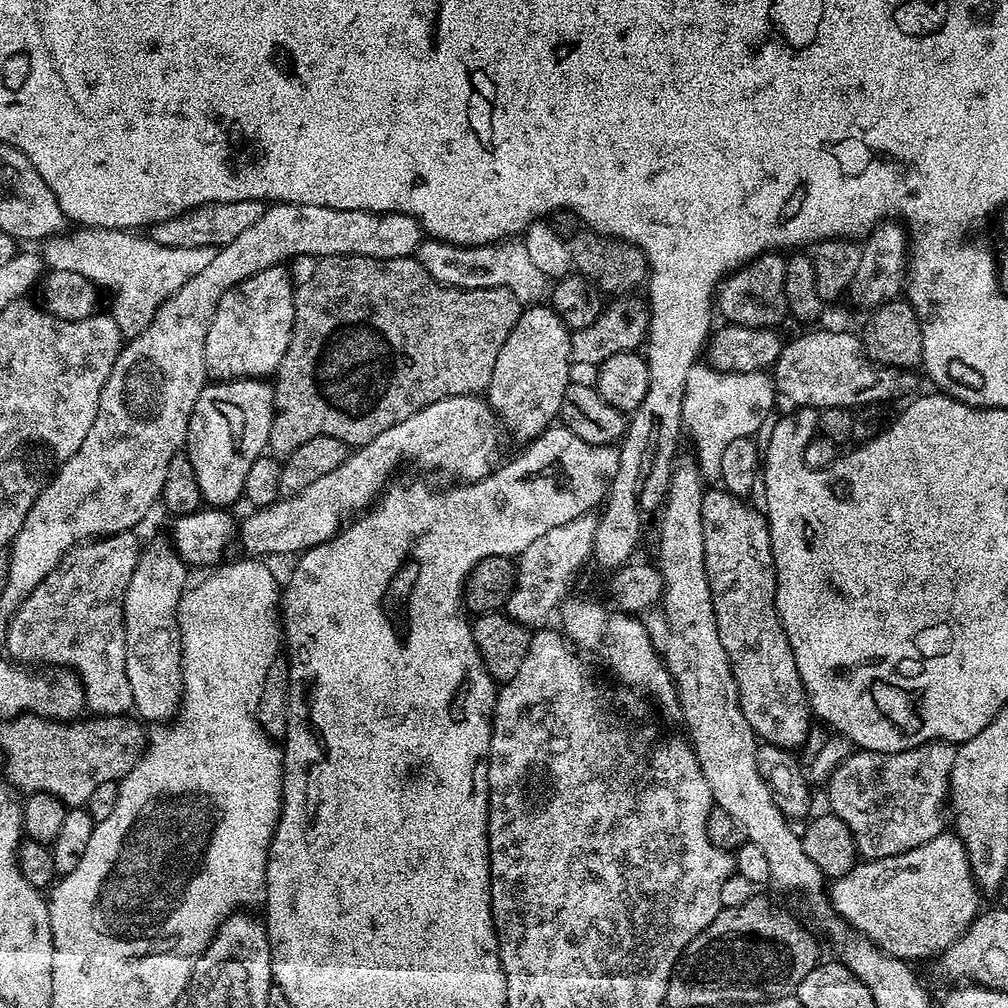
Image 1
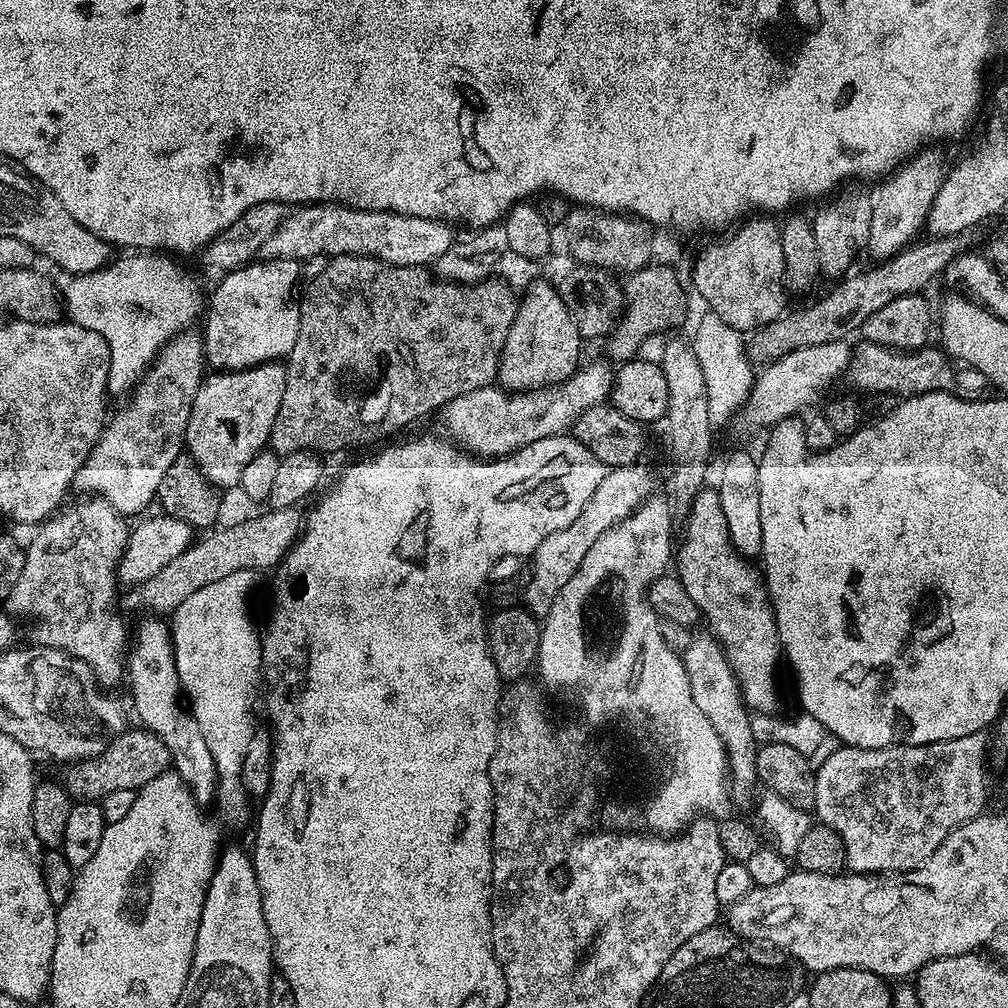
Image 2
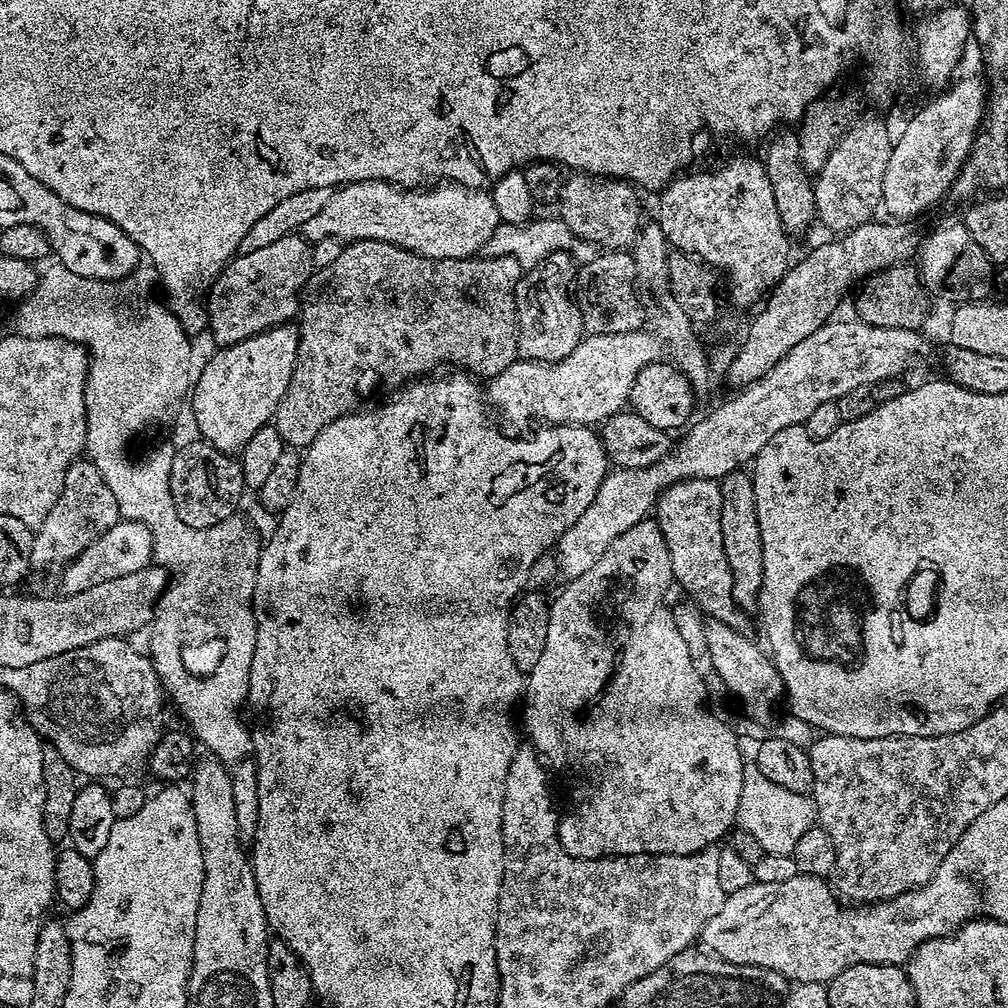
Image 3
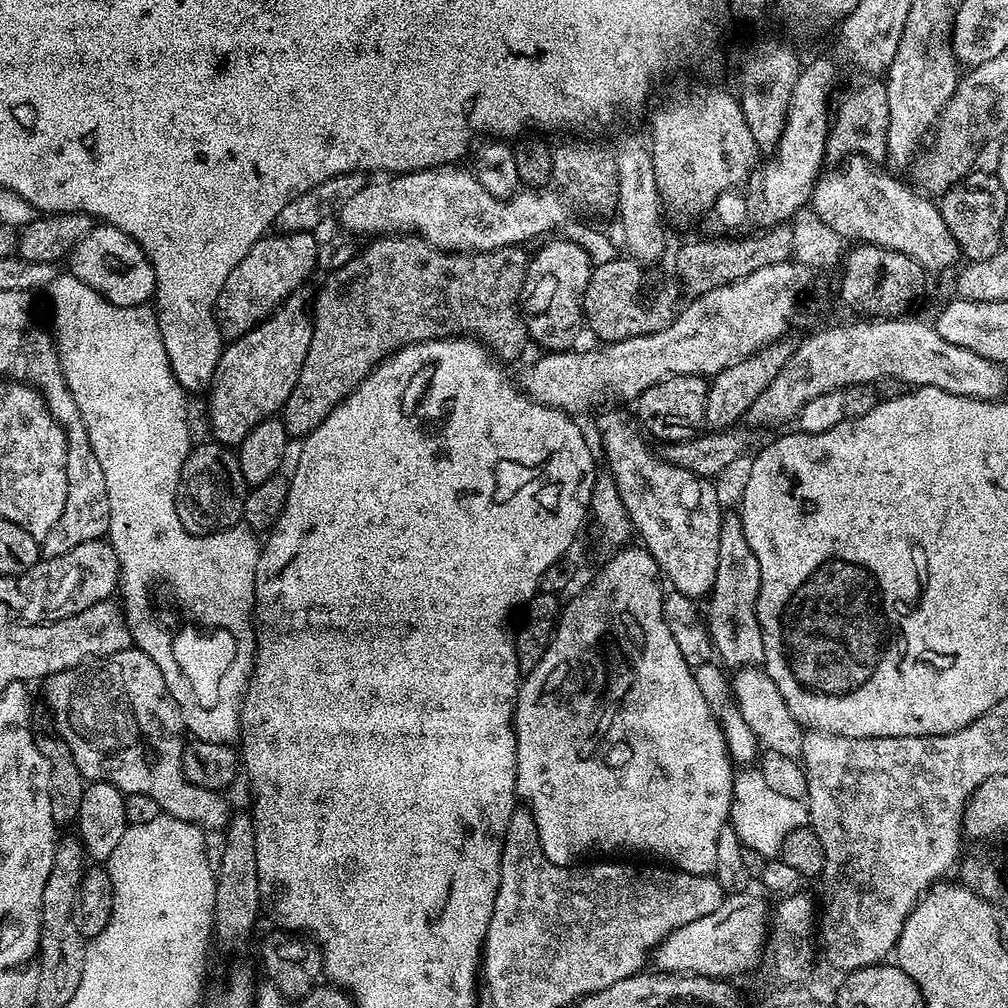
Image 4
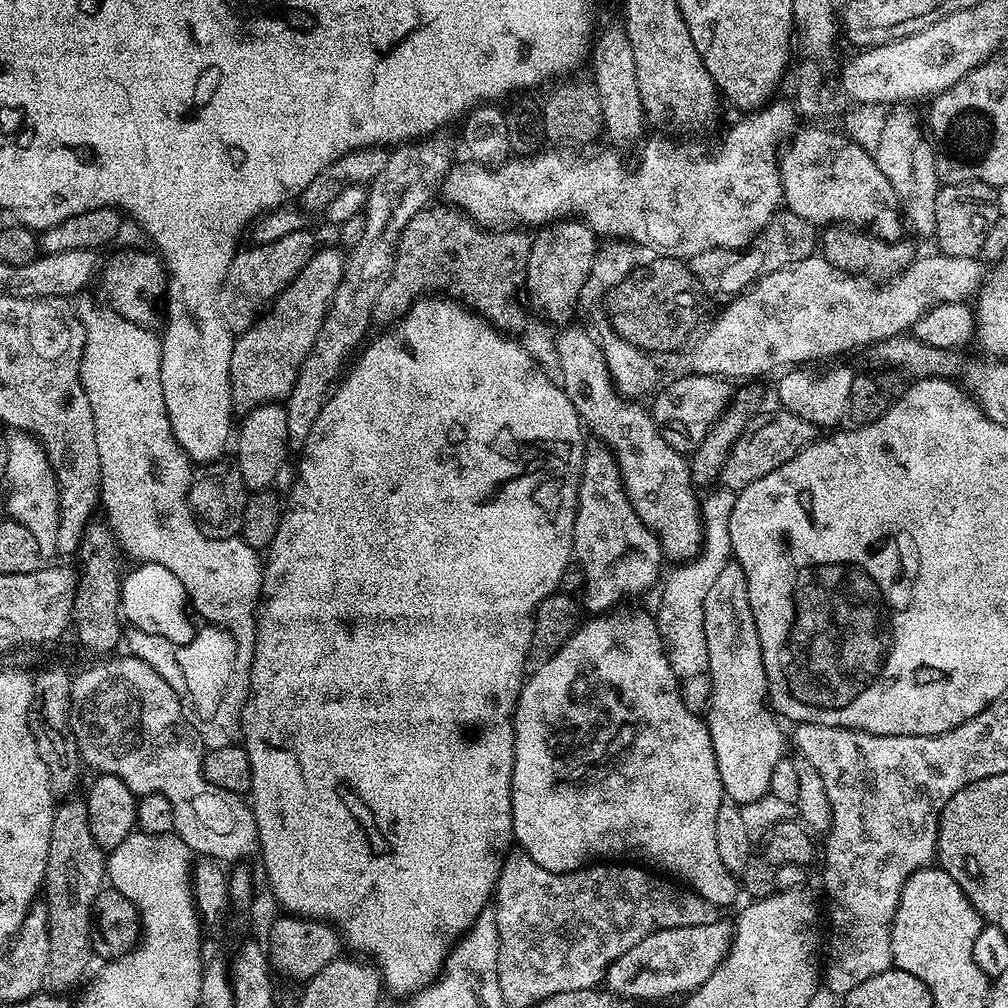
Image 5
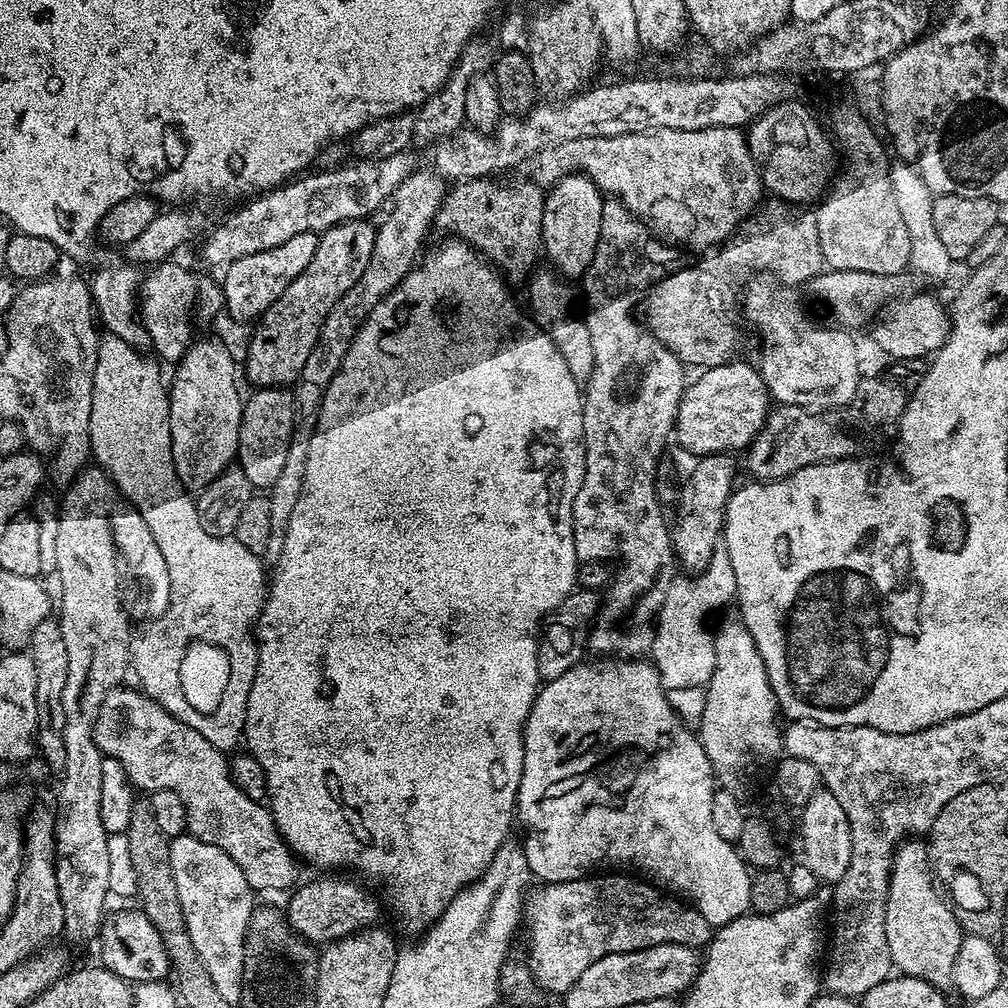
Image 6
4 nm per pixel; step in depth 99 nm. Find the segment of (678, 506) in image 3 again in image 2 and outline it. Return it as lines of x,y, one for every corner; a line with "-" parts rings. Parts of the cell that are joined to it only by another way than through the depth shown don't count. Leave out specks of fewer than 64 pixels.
705,486
691,504
687,505
688,521
684,524
684,541
680,544
680,553
676,556
675,571
680,577
682,586
686,586
686,594
694,598
700,608
701,617
710,627
711,635
720,641
727,653
728,661
736,671
736,678
740,682
740,691
744,693
745,705
753,713
775,713
776,695
780,692
780,664
782,668
782,649
776,619
772,613
772,602
768,599
768,590
761,573
751,568
749,561
736,551
731,544
730,534
727,532
726,517
722,514
717,489

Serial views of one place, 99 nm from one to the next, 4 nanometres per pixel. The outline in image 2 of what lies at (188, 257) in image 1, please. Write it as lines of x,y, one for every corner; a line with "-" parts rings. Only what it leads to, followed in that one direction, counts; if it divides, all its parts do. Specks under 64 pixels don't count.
124,254
121,260
111,263
98,272
69,274
57,271
54,283
60,290
66,316
71,323
98,334
106,342
110,360
108,366
108,391
131,393
140,377
148,371
161,348
174,336
181,335
196,316
196,307
201,307
202,296
196,284
188,276
180,273
180,268
164,254

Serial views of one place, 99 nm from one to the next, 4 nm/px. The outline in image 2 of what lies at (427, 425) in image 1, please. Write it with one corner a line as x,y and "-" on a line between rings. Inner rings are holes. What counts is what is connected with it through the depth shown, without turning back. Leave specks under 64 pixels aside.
600,360
587,364
577,368
563,384
554,384
550,388
510,392
499,386
489,386
454,398
442,409
447,435
477,458
499,458
511,456
519,448
528,448
542,438
567,433
590,406
603,404
612,395
613,365
603,364
-
299,507
264,510
261,516
256,516
253,520
232,524
221,532
213,531
208,534
213,536
208,536
205,540
197,539
191,548
186,549
178,558
174,558
174,562
162,566
158,574
154,574
149,580
139,581
132,586
136,588
130,589
125,596
123,593
123,607
125,609
128,607
132,612
171,614
178,606
182,606
182,602
186,602
190,594
202,590
202,586
210,586
210,582
218,582
218,578
230,578
230,574
247,568
275,569
300,538
302,531
300,511

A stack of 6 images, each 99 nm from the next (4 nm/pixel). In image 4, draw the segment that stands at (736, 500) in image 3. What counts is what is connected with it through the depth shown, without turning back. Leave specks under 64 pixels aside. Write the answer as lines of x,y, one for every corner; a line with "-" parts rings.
734,512
730,515
727,513
720,522
718,569
715,584
708,596
708,612
706,608
706,623
711,634
713,649
727,667
751,667
763,661
764,643
756,612
760,590
761,570
758,558
754,556
746,540
739,515

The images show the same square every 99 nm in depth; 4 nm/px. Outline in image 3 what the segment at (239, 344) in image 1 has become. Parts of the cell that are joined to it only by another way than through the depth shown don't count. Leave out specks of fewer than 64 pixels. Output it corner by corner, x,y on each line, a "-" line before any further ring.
293,234
262,251
237,257
221,272
206,297
207,331
212,332
220,348
241,344
297,319
300,298
310,275
307,247
309,245
301,235

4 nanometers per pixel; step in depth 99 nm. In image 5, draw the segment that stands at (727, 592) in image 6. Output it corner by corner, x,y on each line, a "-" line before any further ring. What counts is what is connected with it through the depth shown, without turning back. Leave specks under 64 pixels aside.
716,486
702,500
702,515
704,517
704,547
697,556
681,563
663,581
660,592
660,605
654,611
654,619
660,637
664,643
664,653
668,655
674,674
681,681
691,675
702,675
708,671
706,631
703,625
703,602
706,594
717,581
723,567
733,559
732,543
730,542
730,510
734,510
736,493
729,488

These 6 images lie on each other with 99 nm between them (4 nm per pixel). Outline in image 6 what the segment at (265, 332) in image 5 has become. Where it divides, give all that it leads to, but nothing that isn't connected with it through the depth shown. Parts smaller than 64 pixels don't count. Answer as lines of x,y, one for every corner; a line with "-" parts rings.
367,219
348,220
325,232
319,233
318,250
314,250
314,258
310,258
310,266
282,290
278,302
264,311
255,325
256,333
248,344
248,357
242,360
242,372
256,388
283,388
295,385
302,374
302,366
306,366
306,358
310,358
310,350
314,350
314,342
318,342
318,334
322,330
322,322
334,310
338,298
362,278
362,270
366,270
366,262
370,262
370,254
374,254
374,238
377,225

